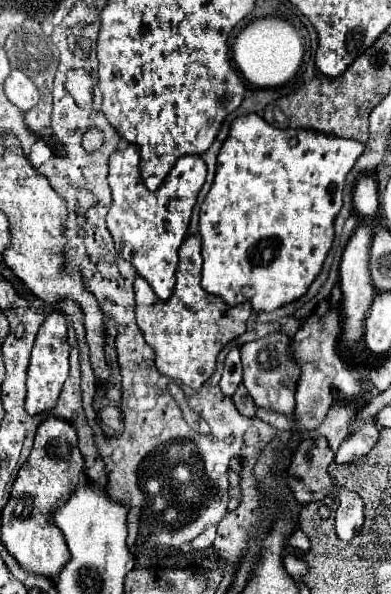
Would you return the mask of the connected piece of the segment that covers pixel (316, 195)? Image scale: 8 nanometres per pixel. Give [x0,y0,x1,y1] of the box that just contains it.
[200,114,364,312]

